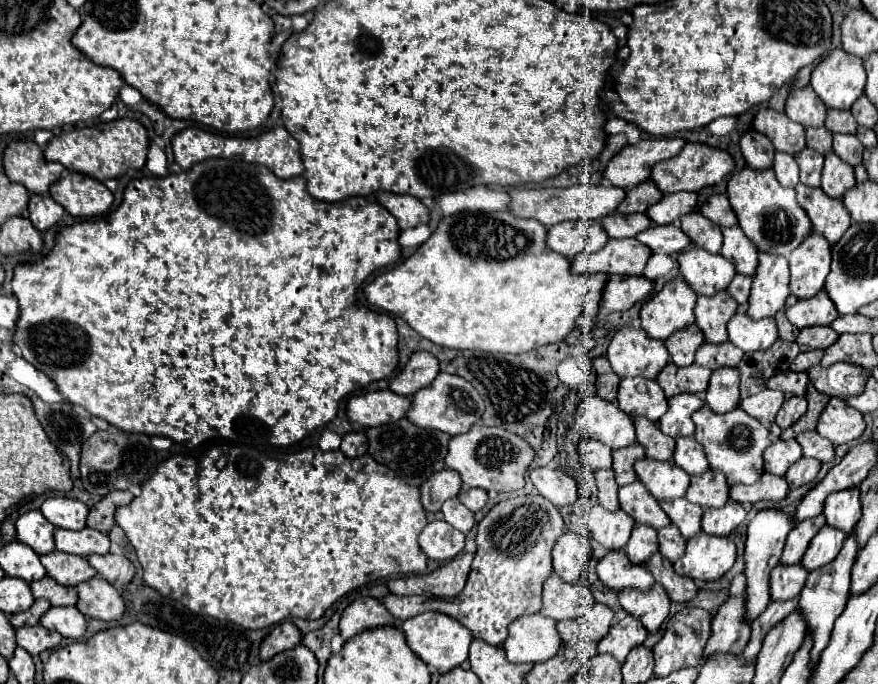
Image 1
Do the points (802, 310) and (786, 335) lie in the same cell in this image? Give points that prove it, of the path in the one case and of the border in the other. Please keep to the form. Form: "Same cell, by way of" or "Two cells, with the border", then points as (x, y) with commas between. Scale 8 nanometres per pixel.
Two cells, with the border (787, 317), (787, 319), (789, 319), (789, 321), (793, 323), (795, 327), (798, 327), (800, 330)

